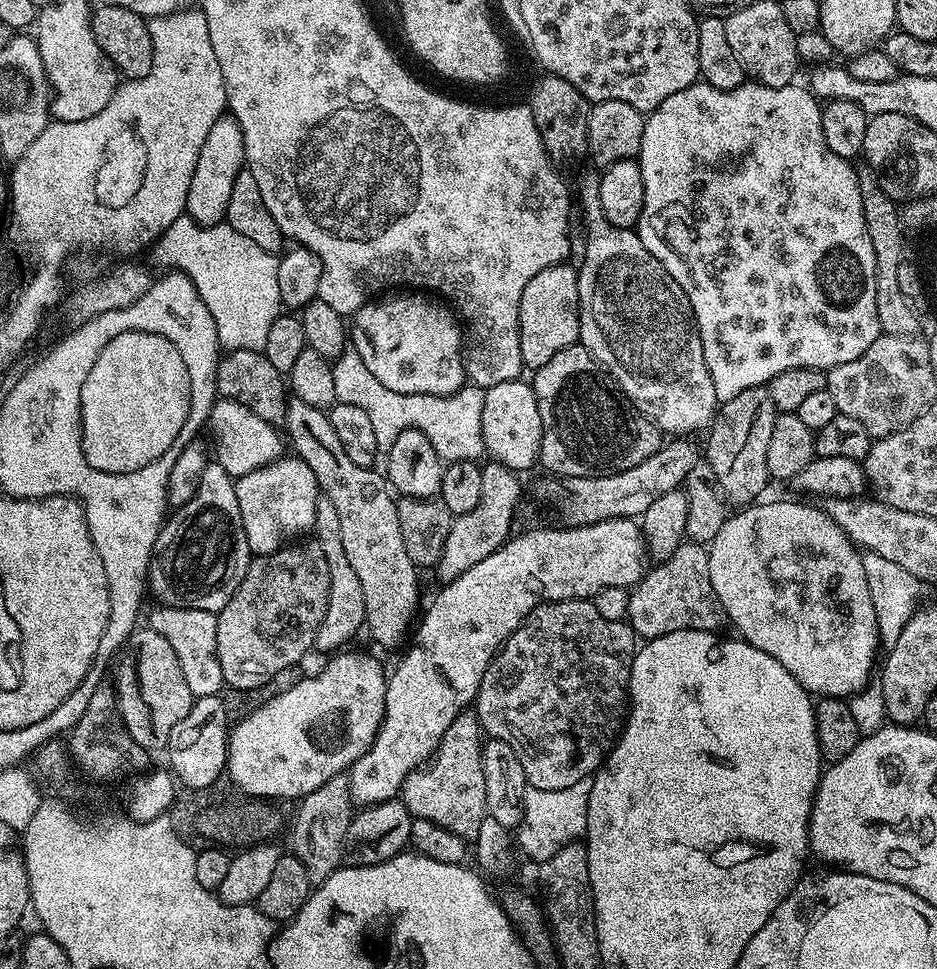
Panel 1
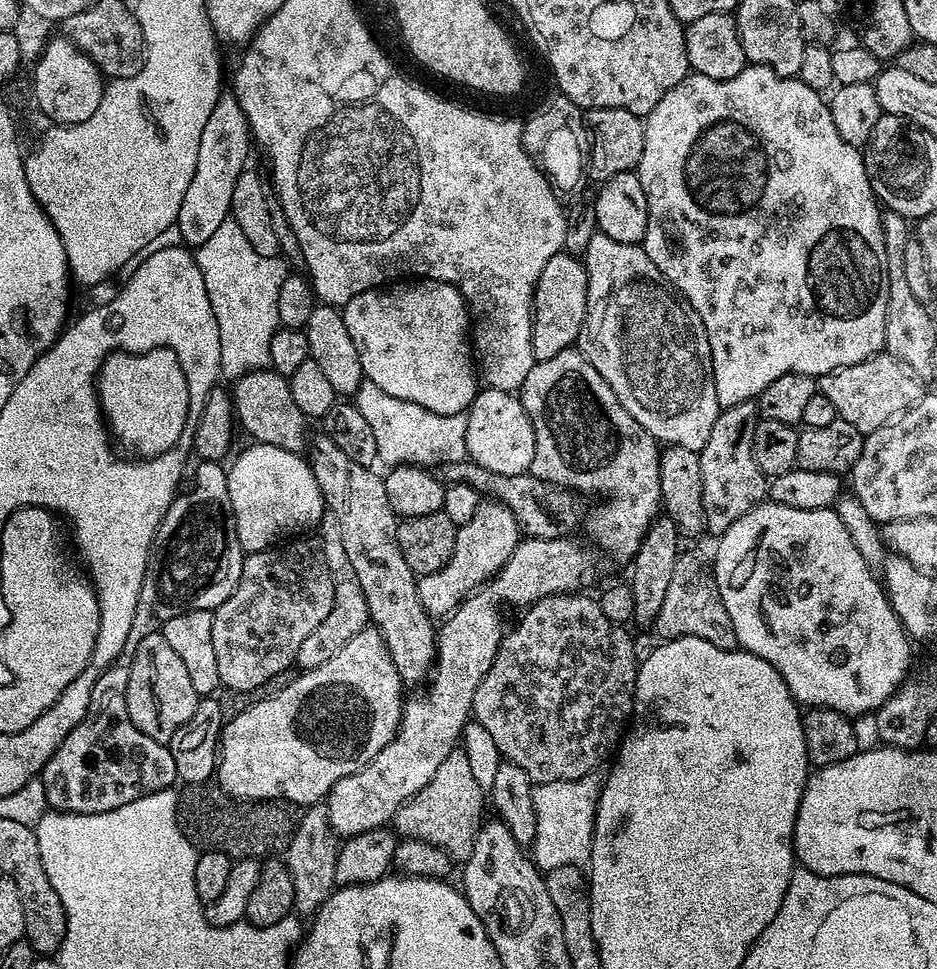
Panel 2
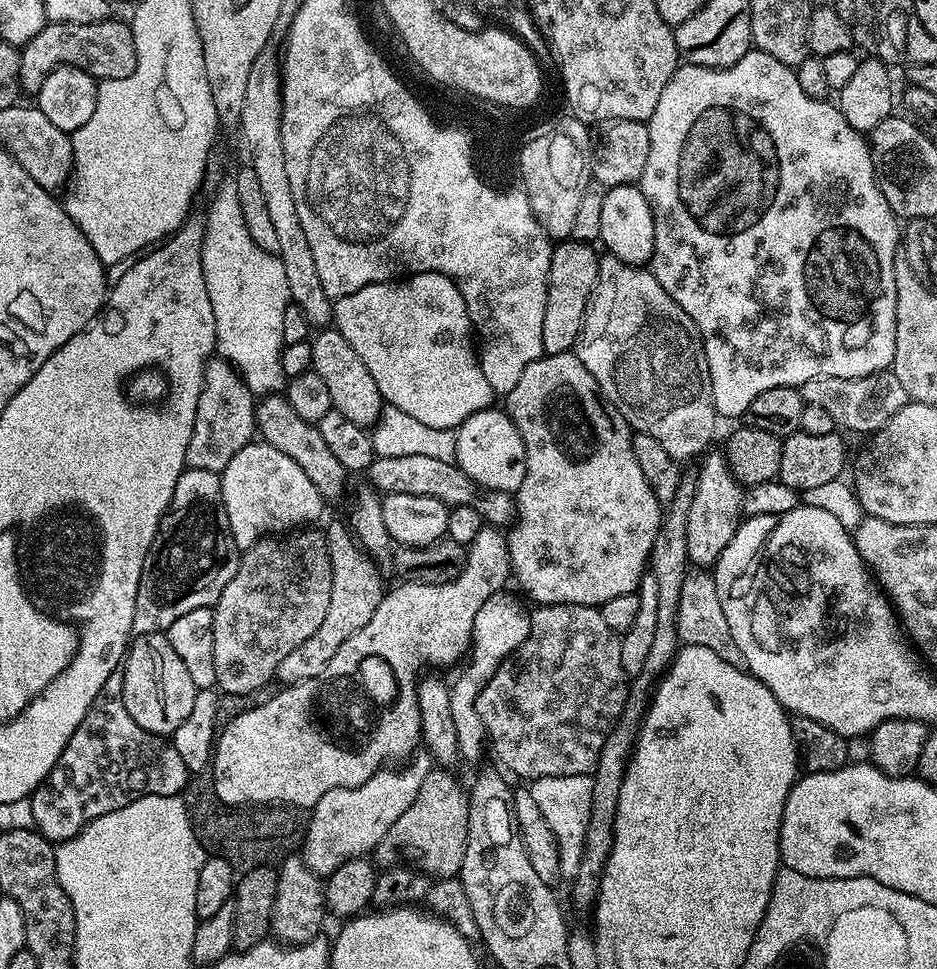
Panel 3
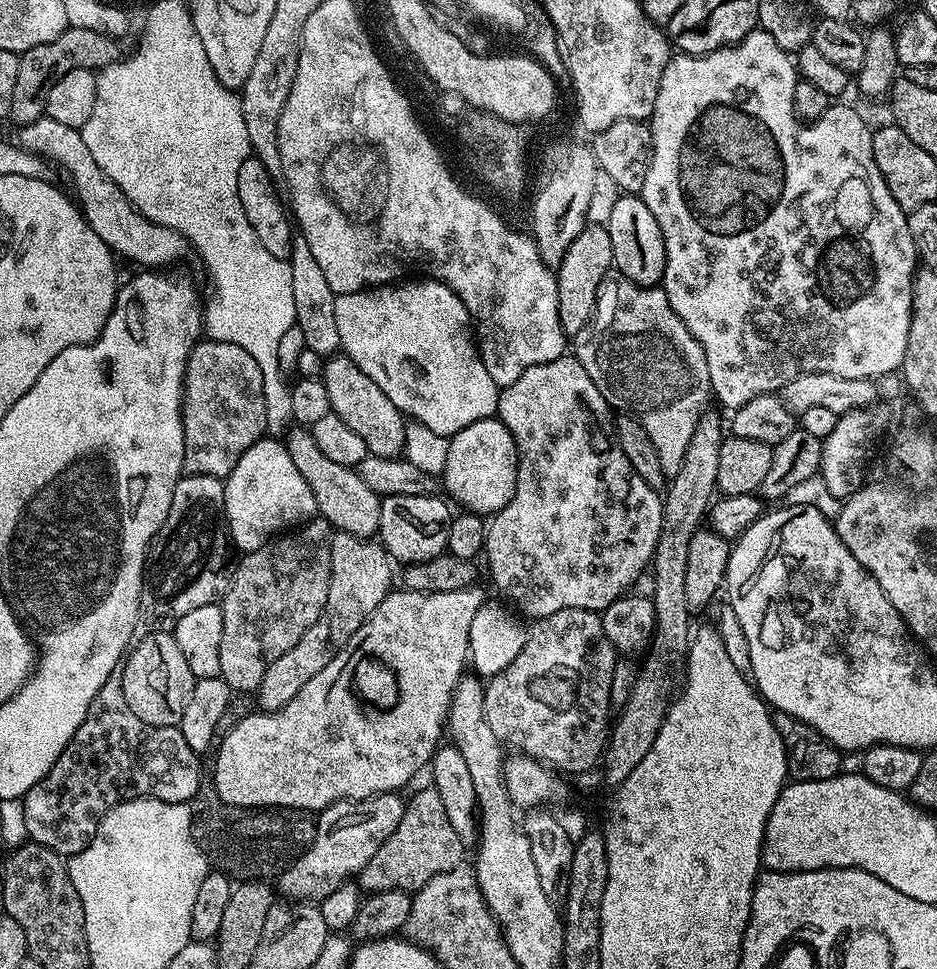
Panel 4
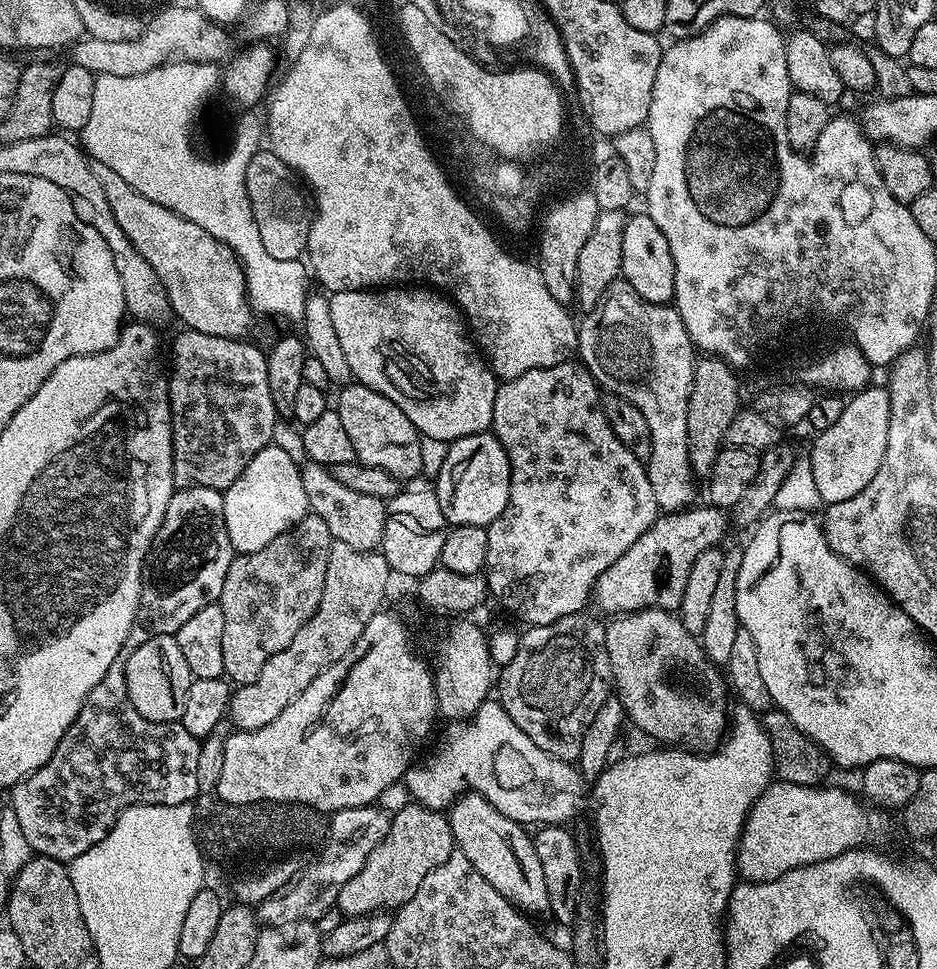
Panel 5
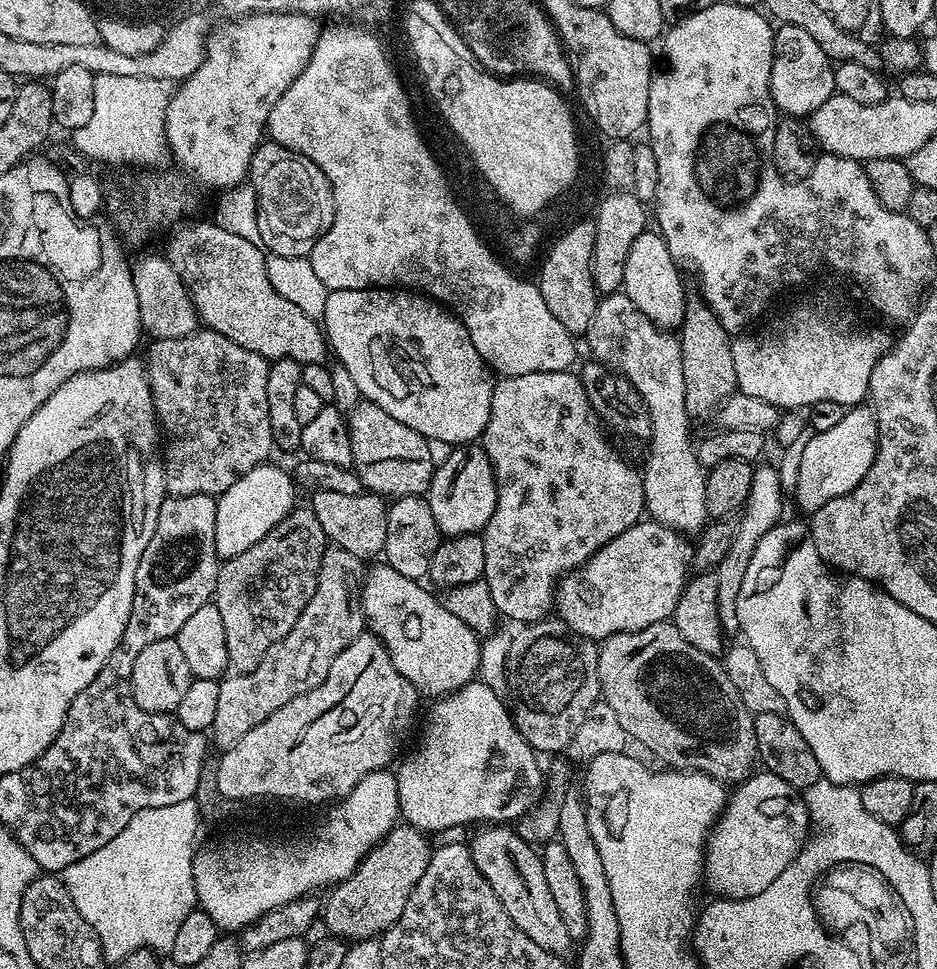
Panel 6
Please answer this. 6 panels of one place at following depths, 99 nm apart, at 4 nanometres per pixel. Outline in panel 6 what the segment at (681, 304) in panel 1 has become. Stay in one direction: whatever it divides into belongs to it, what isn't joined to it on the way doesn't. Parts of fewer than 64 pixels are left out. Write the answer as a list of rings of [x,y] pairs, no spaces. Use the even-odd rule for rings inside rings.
[[[623,291],[605,295],[594,310],[594,318],[590,322],[586,333],[588,348],[595,361],[608,365],[623,379],[629,380],[642,394],[648,407],[652,434],[648,448],[648,461],[642,467],[644,478],[644,506],[647,515],[657,520],[662,526],[673,528],[681,534],[696,534],[709,523],[710,517],[706,510],[706,470],[698,462],[694,439],[688,433],[690,417],[686,410],[686,382],[682,382],[682,350],[680,341],[671,331],[665,330],[655,324],[634,302],[625,296]]]

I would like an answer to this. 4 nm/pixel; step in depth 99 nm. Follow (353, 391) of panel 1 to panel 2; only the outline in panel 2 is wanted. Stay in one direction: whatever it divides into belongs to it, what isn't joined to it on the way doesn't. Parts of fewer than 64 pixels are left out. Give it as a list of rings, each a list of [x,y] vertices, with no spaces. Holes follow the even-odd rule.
[[[363,383],[354,393],[354,403],[366,417],[366,422],[374,429],[374,439],[378,445],[378,460],[384,466],[414,464],[417,466],[439,466],[450,462],[462,462],[468,459],[466,450],[466,426],[468,417],[465,413],[434,414],[426,406],[414,402],[402,402],[378,386]]]

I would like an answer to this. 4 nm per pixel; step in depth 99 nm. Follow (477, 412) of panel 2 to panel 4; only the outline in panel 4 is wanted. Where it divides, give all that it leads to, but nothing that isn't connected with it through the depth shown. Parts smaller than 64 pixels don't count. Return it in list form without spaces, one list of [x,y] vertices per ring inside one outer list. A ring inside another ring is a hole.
[[[499,418],[470,422],[466,430],[458,430],[450,437],[442,484],[461,504],[461,509],[477,514],[501,512],[514,494],[517,478],[518,454],[514,438]]]

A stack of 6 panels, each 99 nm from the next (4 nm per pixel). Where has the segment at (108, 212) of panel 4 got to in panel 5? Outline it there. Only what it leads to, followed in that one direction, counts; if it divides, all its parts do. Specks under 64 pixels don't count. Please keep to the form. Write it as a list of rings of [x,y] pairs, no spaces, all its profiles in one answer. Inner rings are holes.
[[[93,163],[92,169],[98,174],[98,182],[102,182],[114,222],[122,226],[122,234],[130,238],[138,254],[154,266],[154,272],[168,291],[171,315],[177,316],[189,332],[229,336],[231,340],[247,337],[254,311],[249,304],[247,278],[236,251],[206,234],[198,222],[190,222],[190,218],[182,218],[182,214],[174,214],[174,210],[166,210],[166,206],[158,206],[158,202],[150,202],[150,198],[138,194],[134,186],[114,174],[110,166]]]

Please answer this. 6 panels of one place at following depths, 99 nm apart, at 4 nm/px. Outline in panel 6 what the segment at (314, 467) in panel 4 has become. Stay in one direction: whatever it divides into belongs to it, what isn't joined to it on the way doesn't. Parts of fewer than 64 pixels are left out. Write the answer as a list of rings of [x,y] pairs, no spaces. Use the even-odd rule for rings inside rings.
[[[322,490],[311,493],[310,507],[314,518],[329,541],[342,550],[350,550],[358,559],[365,562],[379,557],[386,546],[386,518],[388,504],[385,497],[377,496],[367,490],[362,494],[338,494],[334,490]],[[371,556],[376,556],[372,557]]]

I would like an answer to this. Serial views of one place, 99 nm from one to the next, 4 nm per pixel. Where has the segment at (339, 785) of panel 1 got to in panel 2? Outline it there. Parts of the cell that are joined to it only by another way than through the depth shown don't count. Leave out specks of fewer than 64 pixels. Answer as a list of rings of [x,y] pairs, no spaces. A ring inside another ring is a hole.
[[[323,803],[305,807],[296,827],[296,833],[292,835],[292,841],[288,843],[282,856],[290,870],[290,878],[294,882],[294,908],[297,913],[315,913],[337,887],[335,882],[337,849],[338,837],[328,821],[327,807]]]

